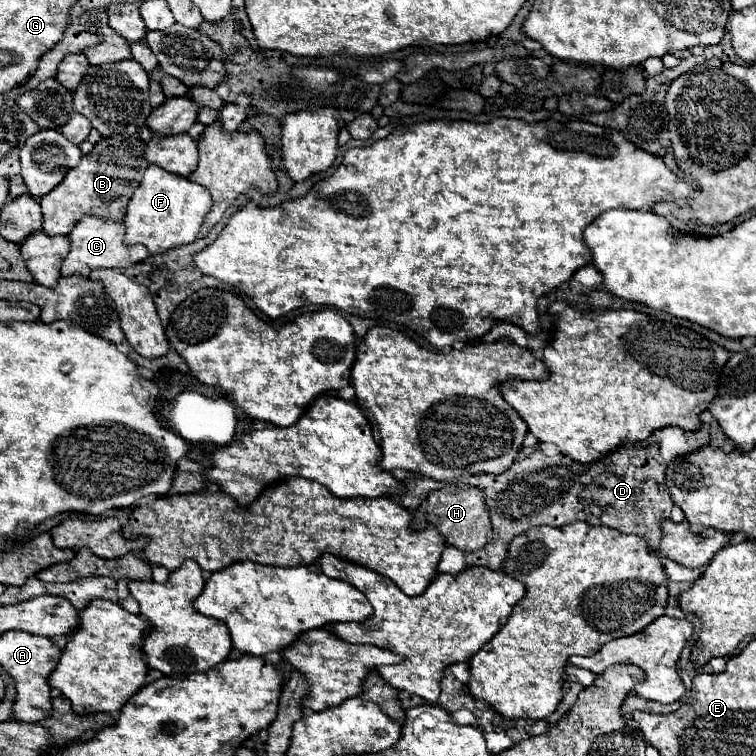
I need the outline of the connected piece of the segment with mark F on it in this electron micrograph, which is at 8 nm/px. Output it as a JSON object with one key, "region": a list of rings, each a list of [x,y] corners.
{"region":[[[149,165],[145,169],[145,175],[135,189],[127,213],[125,213],[125,243],[135,245],[141,243],[149,249],[149,253],[161,253],[167,249],[173,249],[183,243],[191,243],[197,239],[199,227],[205,219],[205,215],[211,209],[211,193],[207,187],[181,177],[171,175],[169,171],[161,169],[159,165]]]}

